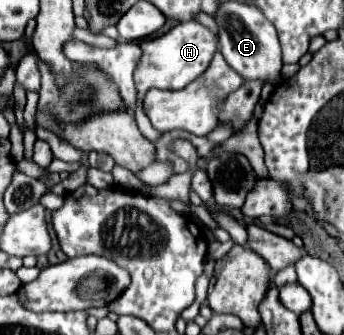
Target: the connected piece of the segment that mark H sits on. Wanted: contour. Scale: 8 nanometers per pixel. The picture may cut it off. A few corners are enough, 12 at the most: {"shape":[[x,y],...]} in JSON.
{"shape":[[199,21],[141,41],[134,115],[150,141],[143,111],[151,87],[183,89],[209,67],[217,41]]}

